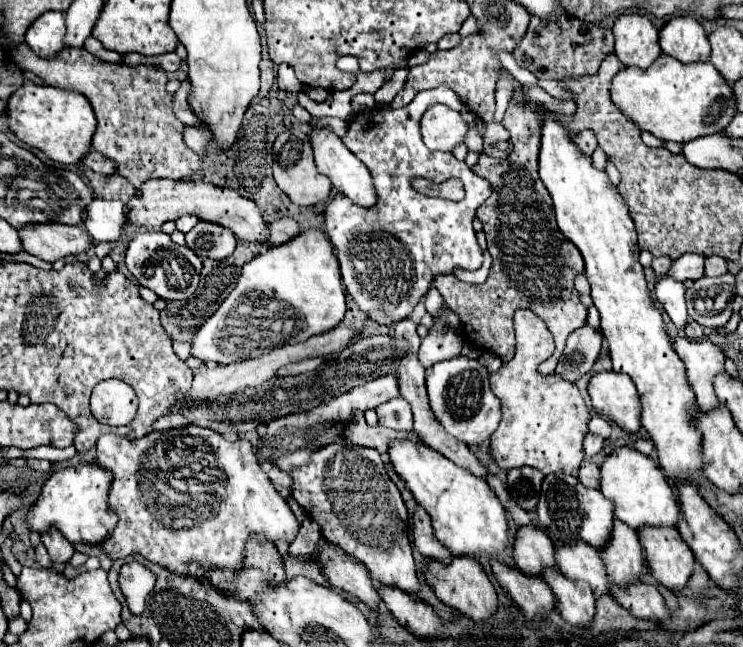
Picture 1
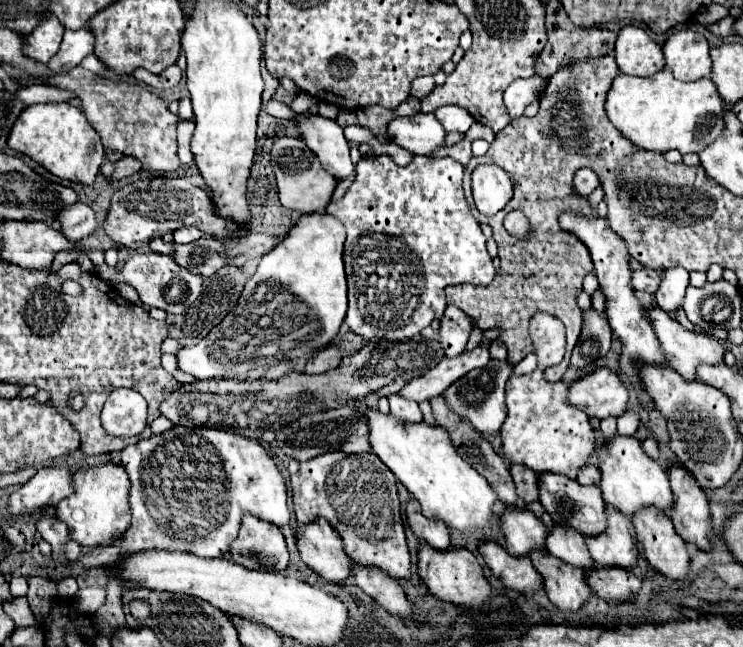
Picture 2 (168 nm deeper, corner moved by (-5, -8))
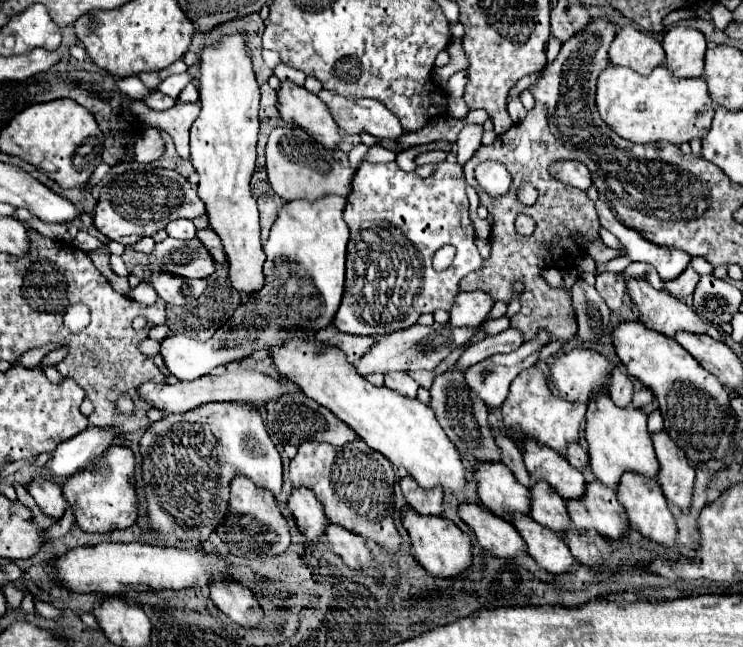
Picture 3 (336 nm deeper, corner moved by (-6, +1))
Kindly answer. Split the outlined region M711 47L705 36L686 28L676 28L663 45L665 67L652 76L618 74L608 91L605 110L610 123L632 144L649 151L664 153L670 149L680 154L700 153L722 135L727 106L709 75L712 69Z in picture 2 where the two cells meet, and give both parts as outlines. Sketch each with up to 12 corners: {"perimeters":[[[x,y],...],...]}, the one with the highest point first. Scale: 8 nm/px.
{"perimeters":[[[676,28],[663,45],[665,68],[681,82],[709,77],[702,33]],[[618,74],[605,104],[632,144],[700,153],[726,108],[711,77]]]}

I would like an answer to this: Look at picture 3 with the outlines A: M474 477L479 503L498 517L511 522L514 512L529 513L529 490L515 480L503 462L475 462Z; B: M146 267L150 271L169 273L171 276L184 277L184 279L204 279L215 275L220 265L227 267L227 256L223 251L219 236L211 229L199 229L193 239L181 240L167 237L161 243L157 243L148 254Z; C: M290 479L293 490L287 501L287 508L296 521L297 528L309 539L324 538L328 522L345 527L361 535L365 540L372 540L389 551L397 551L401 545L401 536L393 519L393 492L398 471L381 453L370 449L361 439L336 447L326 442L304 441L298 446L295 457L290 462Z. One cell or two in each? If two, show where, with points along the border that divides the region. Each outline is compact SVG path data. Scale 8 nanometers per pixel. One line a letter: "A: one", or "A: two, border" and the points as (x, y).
A: one
B: two, border (196, 236), (207, 249), (213, 263), (217, 267)
C: two, border (294, 488), (302, 485), (306, 487), (316, 497), (328, 521)

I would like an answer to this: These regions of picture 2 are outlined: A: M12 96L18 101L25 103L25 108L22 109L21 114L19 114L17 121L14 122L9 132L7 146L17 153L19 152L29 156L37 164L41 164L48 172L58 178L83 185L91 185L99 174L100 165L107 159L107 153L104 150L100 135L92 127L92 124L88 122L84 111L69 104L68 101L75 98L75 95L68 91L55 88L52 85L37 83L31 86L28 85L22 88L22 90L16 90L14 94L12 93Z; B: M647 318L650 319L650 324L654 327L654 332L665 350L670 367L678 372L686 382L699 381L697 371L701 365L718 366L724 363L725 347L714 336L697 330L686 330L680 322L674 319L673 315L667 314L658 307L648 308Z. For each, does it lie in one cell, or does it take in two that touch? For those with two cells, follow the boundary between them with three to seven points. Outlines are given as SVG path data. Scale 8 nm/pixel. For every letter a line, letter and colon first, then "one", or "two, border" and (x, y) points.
A: two, border (67, 101), (39, 102), (25, 106)
B: one

